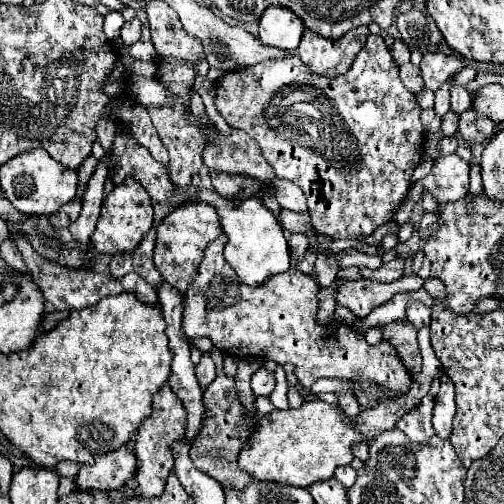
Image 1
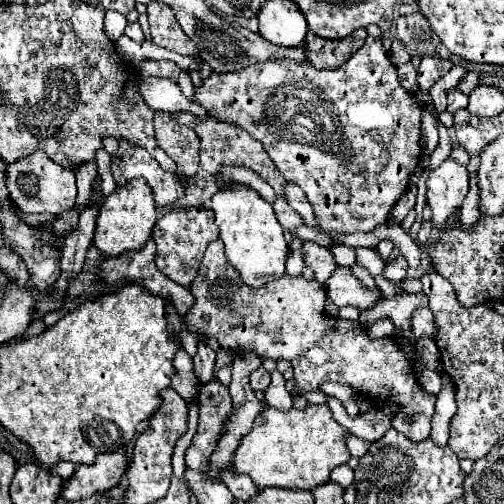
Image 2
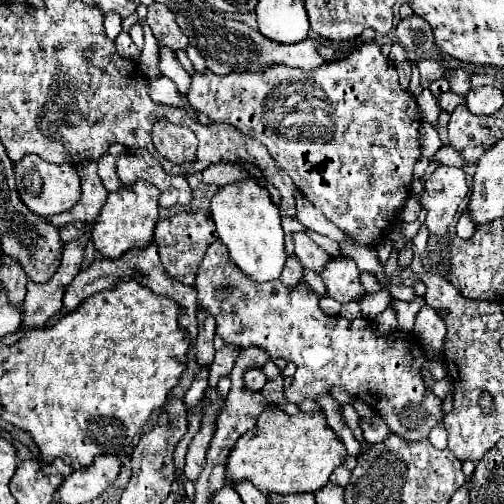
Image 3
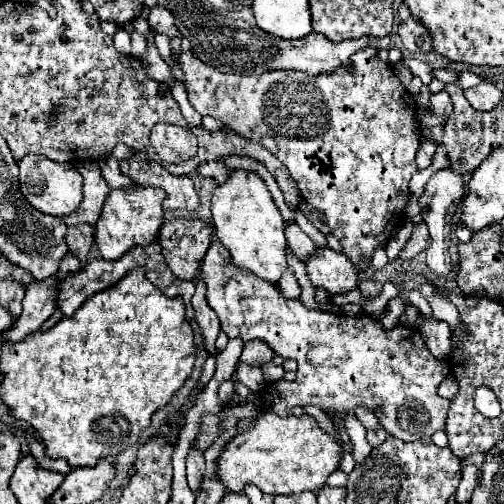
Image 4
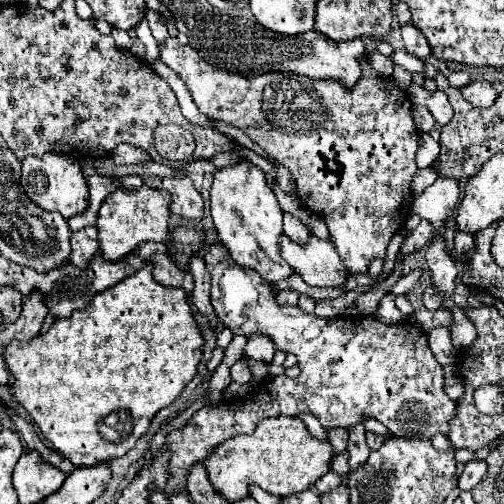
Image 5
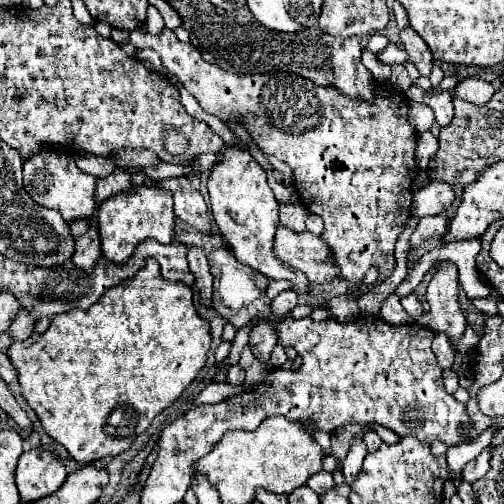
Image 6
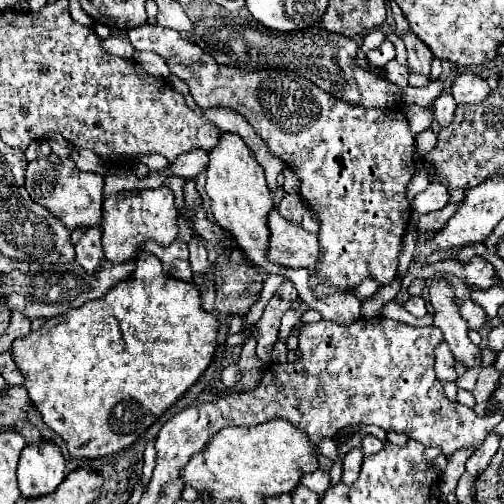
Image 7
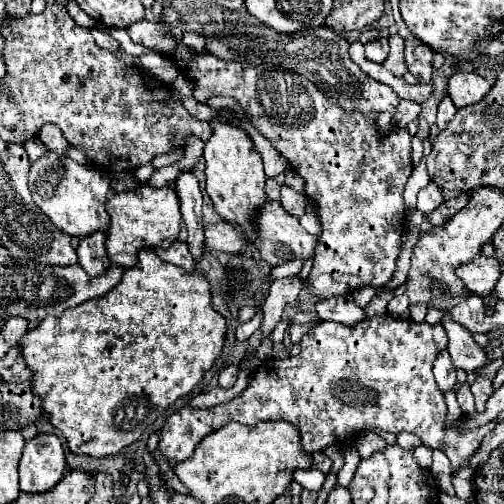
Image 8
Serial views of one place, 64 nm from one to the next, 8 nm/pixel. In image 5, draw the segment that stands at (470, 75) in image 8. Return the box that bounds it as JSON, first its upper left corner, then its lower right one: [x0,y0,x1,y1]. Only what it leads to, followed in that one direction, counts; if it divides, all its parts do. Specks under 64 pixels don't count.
[462,82,498,108]

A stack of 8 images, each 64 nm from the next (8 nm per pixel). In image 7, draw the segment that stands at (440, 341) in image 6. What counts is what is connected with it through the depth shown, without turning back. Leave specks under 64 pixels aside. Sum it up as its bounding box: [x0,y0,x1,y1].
[434,342,456,384]

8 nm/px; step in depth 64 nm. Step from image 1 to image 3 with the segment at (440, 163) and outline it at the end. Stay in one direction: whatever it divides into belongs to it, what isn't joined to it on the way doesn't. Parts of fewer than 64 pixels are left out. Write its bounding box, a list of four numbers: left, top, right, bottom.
[422,166,468,234]

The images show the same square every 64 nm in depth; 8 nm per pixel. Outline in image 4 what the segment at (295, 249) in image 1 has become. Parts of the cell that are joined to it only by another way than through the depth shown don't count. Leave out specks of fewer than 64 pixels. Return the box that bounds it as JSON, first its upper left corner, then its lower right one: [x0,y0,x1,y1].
[278,272,300,296]

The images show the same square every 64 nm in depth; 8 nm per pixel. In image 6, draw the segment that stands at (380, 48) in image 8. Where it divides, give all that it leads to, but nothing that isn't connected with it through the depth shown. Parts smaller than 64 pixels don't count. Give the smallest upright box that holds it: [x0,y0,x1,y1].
[378,44,410,64]

